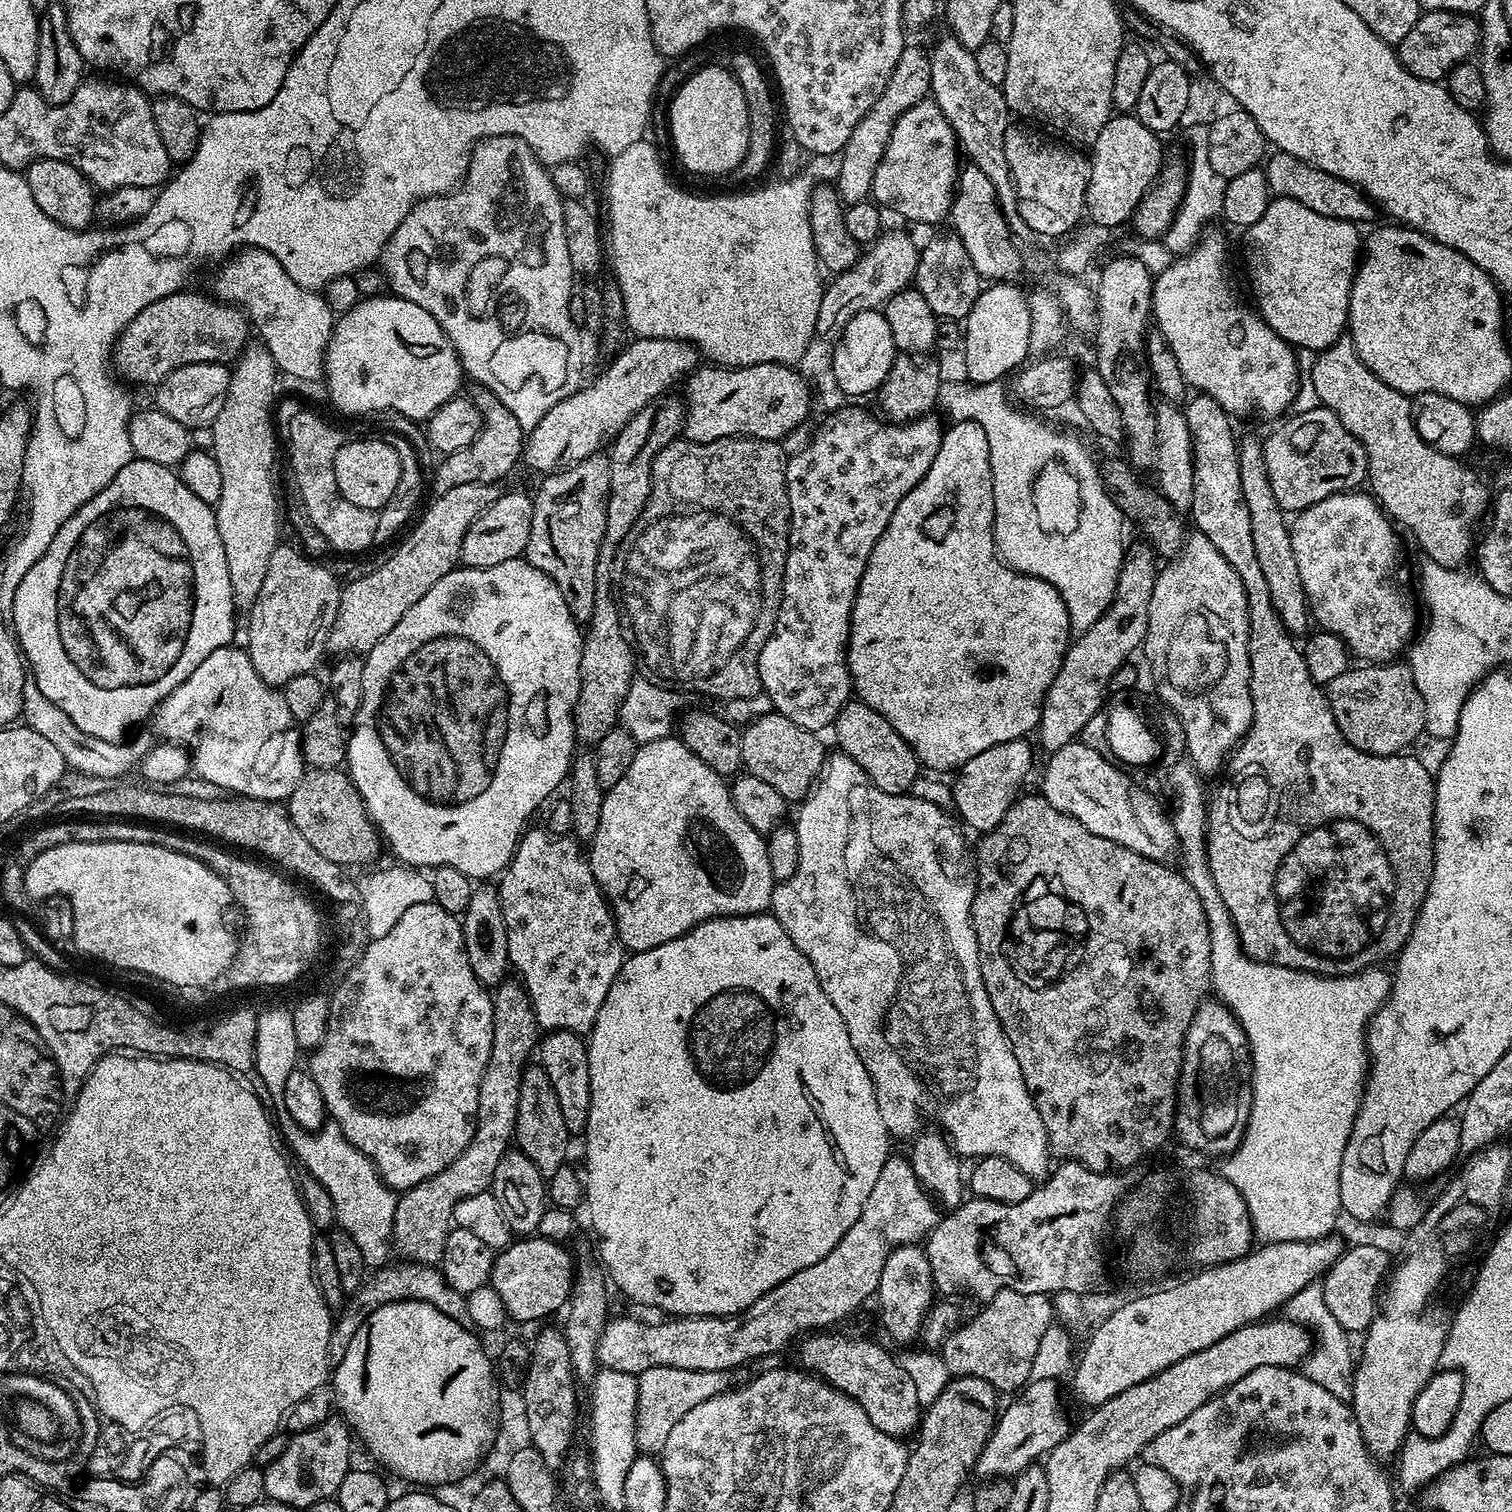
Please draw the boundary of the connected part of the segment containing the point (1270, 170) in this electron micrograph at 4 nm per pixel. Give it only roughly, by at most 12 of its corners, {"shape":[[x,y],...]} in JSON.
{"shape":[[1294,154],[1263,170],[1273,197],[1363,225],[1377,205],[1358,185]]}

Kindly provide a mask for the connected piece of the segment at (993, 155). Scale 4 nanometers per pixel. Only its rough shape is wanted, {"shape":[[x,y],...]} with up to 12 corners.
{"shape":[[930,48],[931,99],[990,182],[1013,237],[1029,235],[1006,162],[1010,113],[975,51]]}

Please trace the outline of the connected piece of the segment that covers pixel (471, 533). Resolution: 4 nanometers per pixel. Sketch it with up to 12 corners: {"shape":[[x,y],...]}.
{"shape":[[505,491],[462,538],[459,563],[519,560],[532,496]]}

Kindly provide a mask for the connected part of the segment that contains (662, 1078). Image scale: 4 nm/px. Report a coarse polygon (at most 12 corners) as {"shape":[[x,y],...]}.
{"shape":[[771,914],[587,1033],[624,1296],[739,1316],[858,1222],[872,1079]]}

